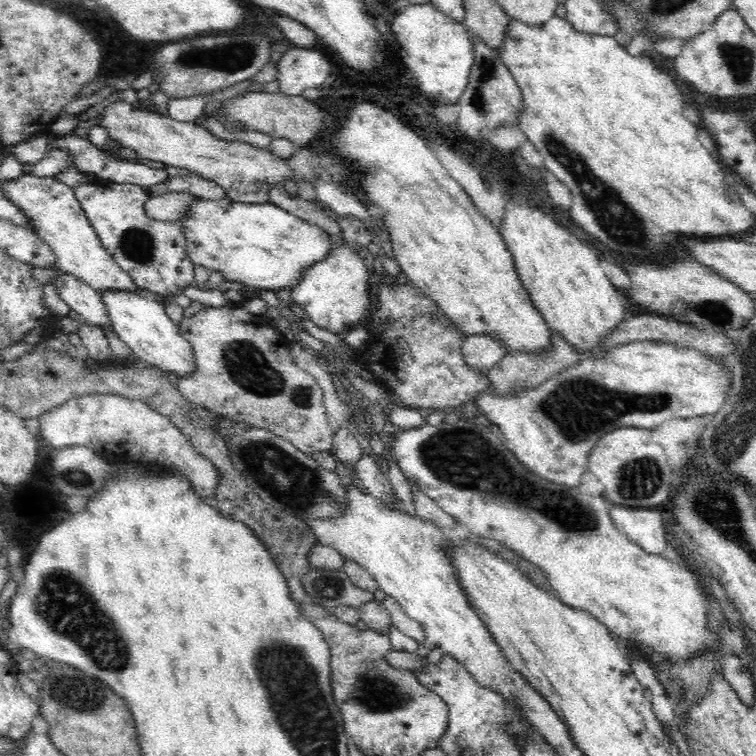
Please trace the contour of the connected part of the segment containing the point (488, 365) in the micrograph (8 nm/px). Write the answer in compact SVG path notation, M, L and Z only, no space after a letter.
M486 333L475 334L465 339L460 346L468 367L488 372L508 354L506 345Z

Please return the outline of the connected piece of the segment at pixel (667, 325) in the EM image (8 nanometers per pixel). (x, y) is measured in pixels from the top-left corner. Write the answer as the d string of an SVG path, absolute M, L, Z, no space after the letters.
M644 314L644 315L628 315L618 326L605 338L605 341L599 346L603 350L617 347L618 345L633 343L636 341L654 340L660 342L669 342L670 344L677 344L682 348L691 348L704 354L712 356L731 356L735 352L737 346L734 344L735 340L728 338L726 333L706 334L702 330L692 328L693 324L686 322L676 322L676 320L668 320L662 316Z

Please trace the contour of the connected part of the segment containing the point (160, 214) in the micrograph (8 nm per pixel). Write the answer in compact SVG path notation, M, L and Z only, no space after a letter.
M170 192L150 196L144 210L152 220L186 220L189 204L196 196L188 192Z

